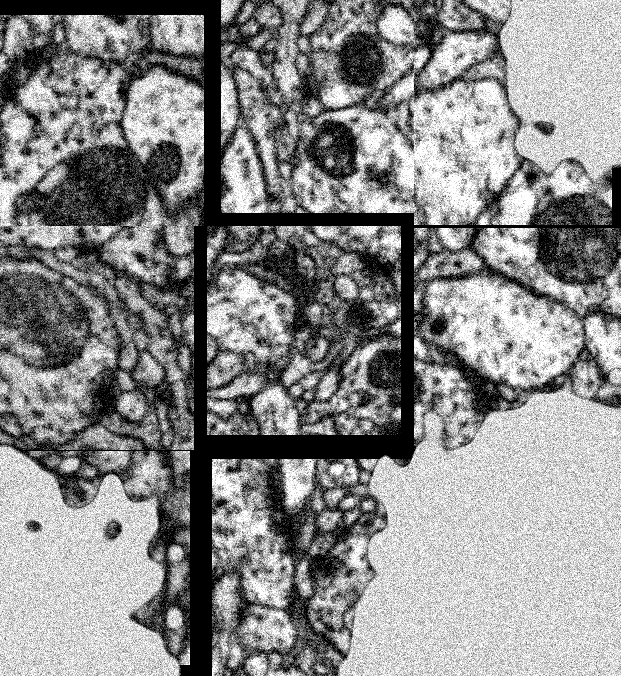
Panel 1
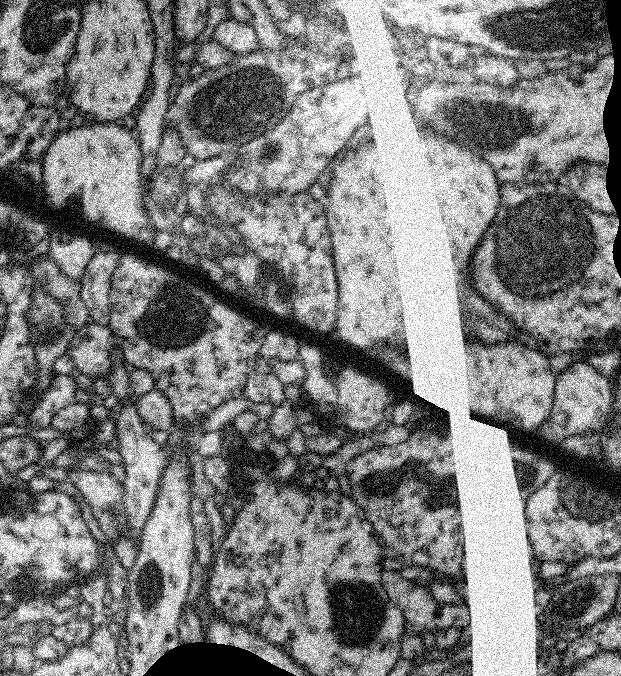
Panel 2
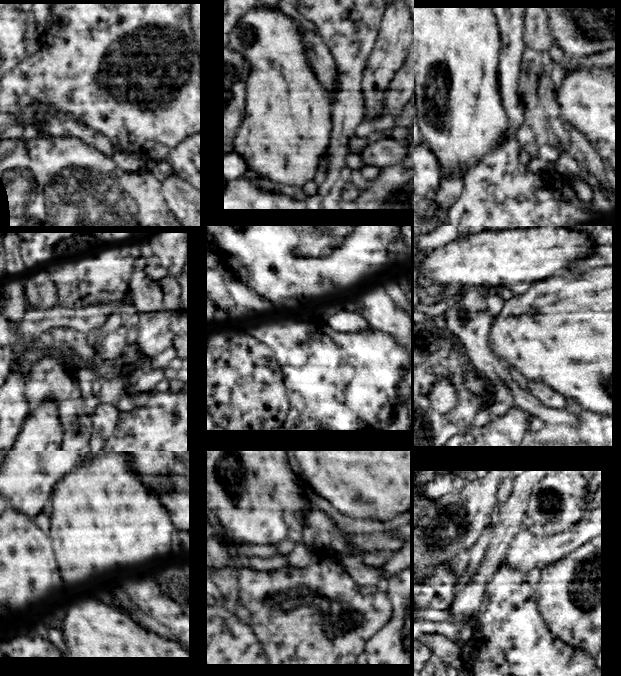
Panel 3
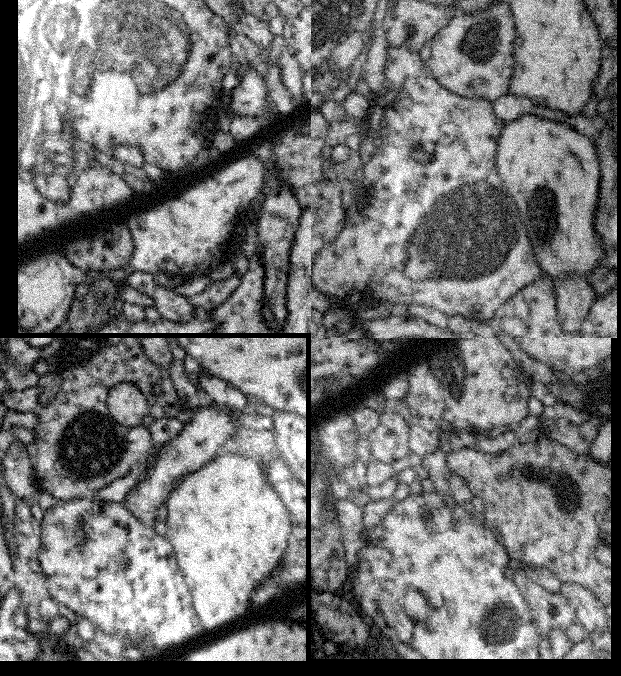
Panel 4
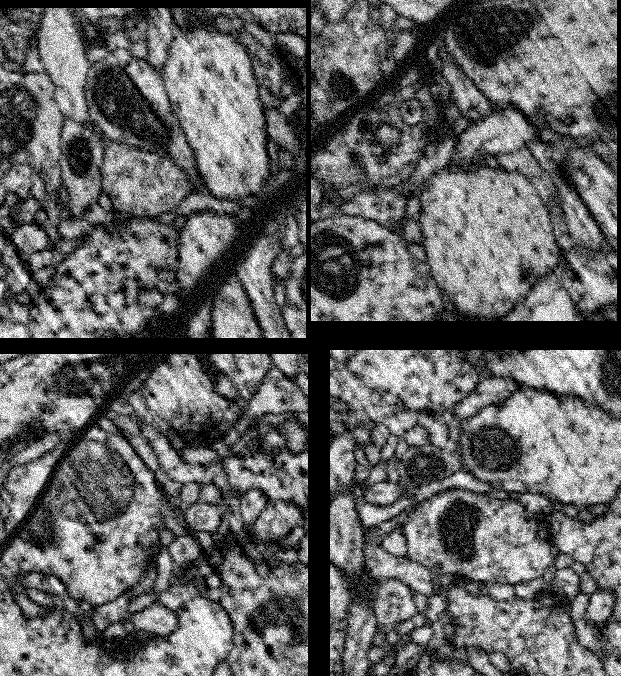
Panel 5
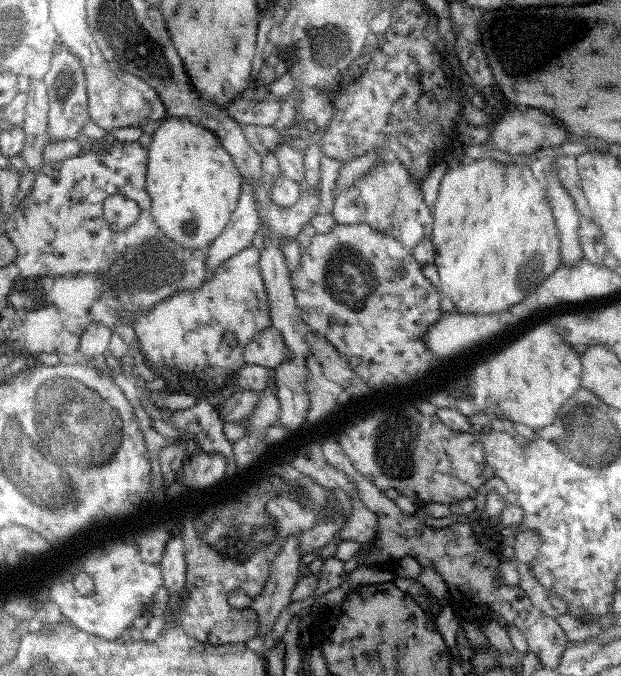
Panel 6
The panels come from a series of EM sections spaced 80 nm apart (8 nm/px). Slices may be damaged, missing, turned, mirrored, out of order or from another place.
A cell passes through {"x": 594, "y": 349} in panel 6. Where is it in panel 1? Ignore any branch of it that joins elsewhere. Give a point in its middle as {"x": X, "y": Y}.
{"x": 610, "y": 340}

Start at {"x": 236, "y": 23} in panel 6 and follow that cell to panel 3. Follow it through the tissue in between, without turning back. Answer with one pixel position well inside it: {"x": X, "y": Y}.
{"x": 289, "y": 117}

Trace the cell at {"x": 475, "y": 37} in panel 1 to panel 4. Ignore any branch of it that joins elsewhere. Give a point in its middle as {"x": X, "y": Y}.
{"x": 198, "y": 444}

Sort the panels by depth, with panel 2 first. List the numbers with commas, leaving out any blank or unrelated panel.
2, 3, 4, 1, 5, 6

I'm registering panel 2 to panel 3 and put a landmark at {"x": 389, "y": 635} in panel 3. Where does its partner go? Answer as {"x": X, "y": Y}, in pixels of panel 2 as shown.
{"x": 550, "y": 488}

